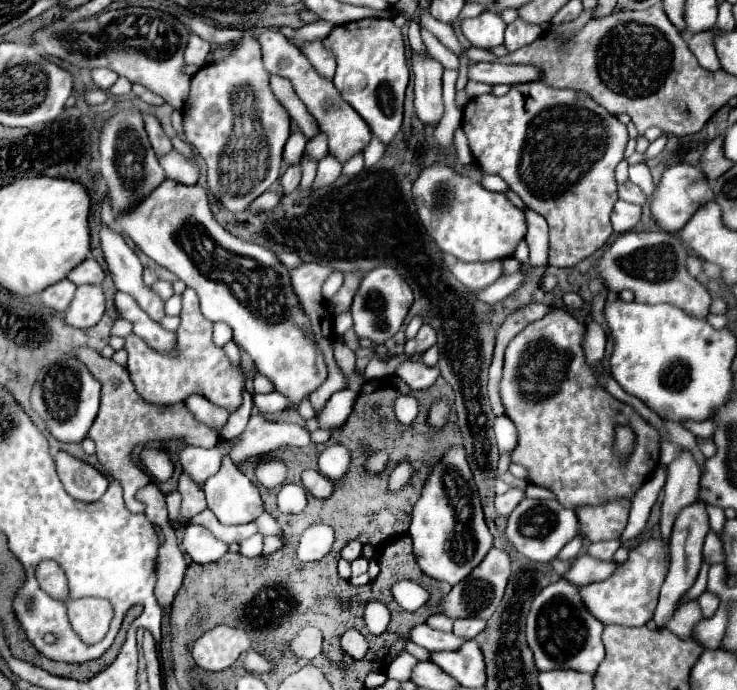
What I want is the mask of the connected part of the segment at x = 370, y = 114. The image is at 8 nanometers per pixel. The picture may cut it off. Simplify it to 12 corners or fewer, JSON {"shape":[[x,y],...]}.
{"shape":[[392,19],[332,27],[334,87],[388,145],[408,63]]}

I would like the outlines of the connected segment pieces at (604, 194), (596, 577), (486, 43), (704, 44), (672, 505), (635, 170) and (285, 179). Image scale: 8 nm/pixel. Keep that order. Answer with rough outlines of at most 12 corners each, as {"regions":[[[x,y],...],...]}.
{"regions":[[[544,81],[478,95],[476,163],[548,221],[550,265],[610,239],[626,125]],[[578,555],[566,573],[570,583],[582,587],[608,579],[620,563]],[[492,11],[462,21],[464,37],[488,51],[504,43],[504,19]],[[712,33],[692,35],[688,49],[708,71],[718,71]],[[684,451],[668,465],[660,533],[668,543],[678,511],[700,497],[700,469]],[[644,163],[630,165],[630,181],[646,197],[654,193],[650,171]],[[290,165],[282,173],[284,195],[300,185],[300,165]]]}

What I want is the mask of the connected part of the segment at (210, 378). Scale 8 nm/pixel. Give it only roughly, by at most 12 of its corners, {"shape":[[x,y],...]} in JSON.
{"shape":[[196,291],[182,293],[180,357],[126,337],[126,369],[146,401],[200,393],[228,413],[248,374],[212,343]]}

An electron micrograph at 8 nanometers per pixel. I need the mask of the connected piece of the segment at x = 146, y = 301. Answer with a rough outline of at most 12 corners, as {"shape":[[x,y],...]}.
{"shape":[[122,235],[100,239],[118,291],[132,295],[152,321],[164,301],[142,281],[142,265]]}

